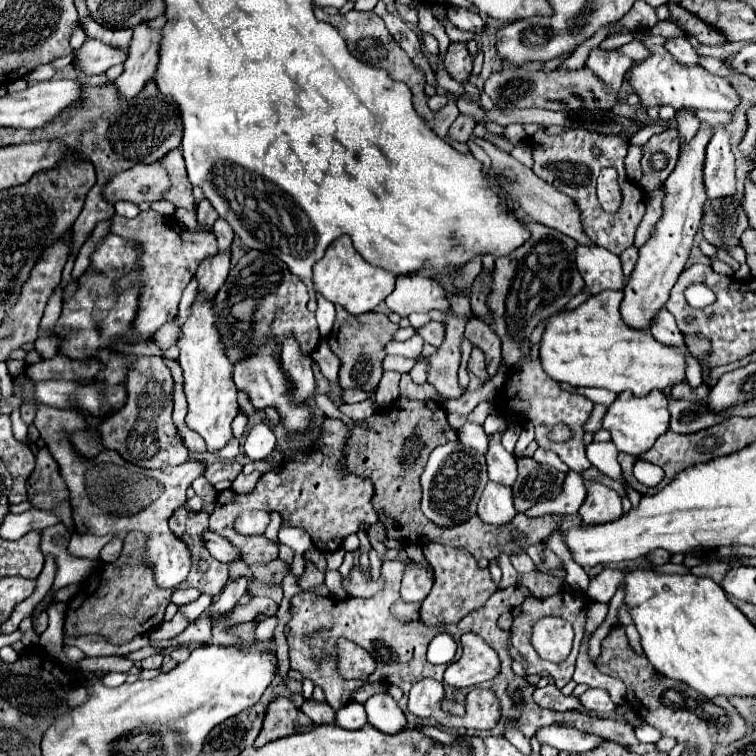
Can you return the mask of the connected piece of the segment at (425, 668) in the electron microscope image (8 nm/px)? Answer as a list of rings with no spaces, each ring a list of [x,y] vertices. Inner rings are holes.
[[[399,560],[383,562],[381,566],[381,578],[383,588],[373,598],[329,598],[329,596],[315,596],[311,592],[299,592],[291,598],[291,624],[285,626],[287,642],[289,642],[289,660],[291,668],[299,670],[305,678],[309,678],[315,686],[321,686],[325,690],[327,702],[333,710],[339,710],[351,702],[351,694],[363,686],[363,680],[345,680],[341,674],[337,674],[337,652],[335,644],[339,638],[347,638],[355,642],[357,646],[365,648],[377,662],[377,670],[367,678],[369,684],[373,682],[385,682],[399,686],[405,694],[401,698],[401,708],[407,706],[407,694],[411,686],[421,678],[443,678],[445,664],[433,666],[427,662],[425,652],[433,636],[437,636],[439,628],[425,628],[421,622],[401,622],[391,616],[391,604],[399,598],[399,584],[403,576],[405,564]],[[393,598],[393,600],[391,600]],[[307,638],[311,642],[307,644]],[[309,646],[315,646],[319,656],[325,656],[323,662],[319,662],[319,656],[311,656],[307,652]],[[315,664],[315,666],[313,666]]]

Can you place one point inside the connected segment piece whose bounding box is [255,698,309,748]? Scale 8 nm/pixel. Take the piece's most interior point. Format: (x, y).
(282, 719)

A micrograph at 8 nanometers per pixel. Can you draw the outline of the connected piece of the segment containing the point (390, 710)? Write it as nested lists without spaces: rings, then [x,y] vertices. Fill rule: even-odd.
[[[375,694],[365,702],[367,718],[373,728],[385,734],[399,734],[407,728],[407,718],[389,694]]]

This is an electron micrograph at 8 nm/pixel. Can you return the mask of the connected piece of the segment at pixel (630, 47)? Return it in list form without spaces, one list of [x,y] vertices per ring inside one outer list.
[[[633,40],[633,42],[625,44],[625,46],[621,46],[621,52],[623,52],[623,54],[627,54],[629,58],[637,60],[637,62],[641,62],[643,58],[647,58],[647,56],[649,56],[649,50],[647,50],[647,48],[645,48],[645,44],[641,44],[639,40]]]

